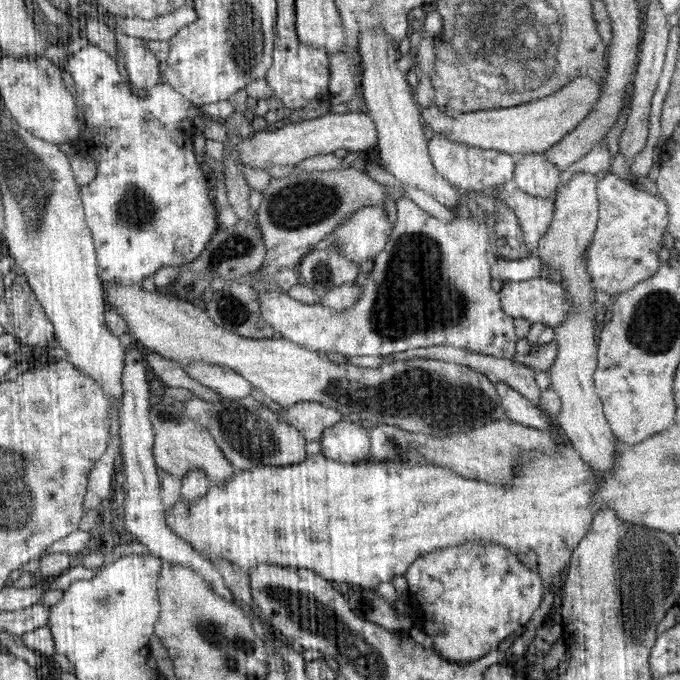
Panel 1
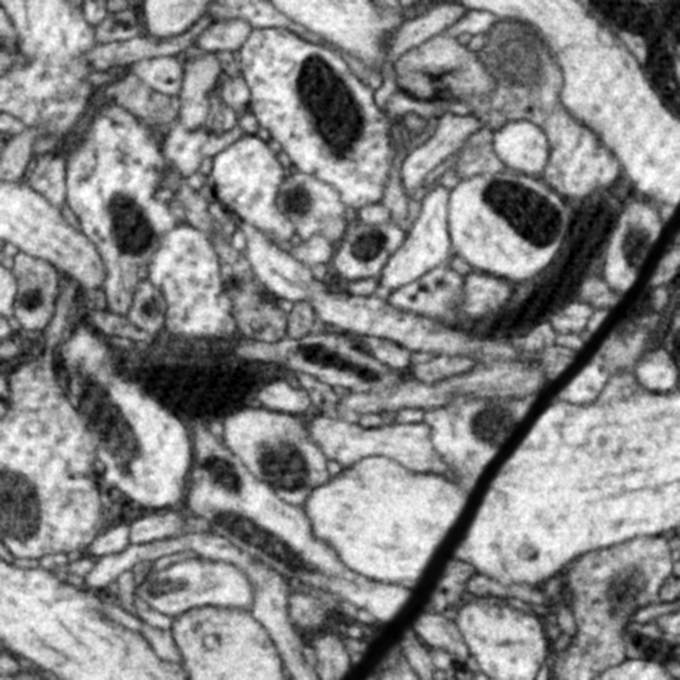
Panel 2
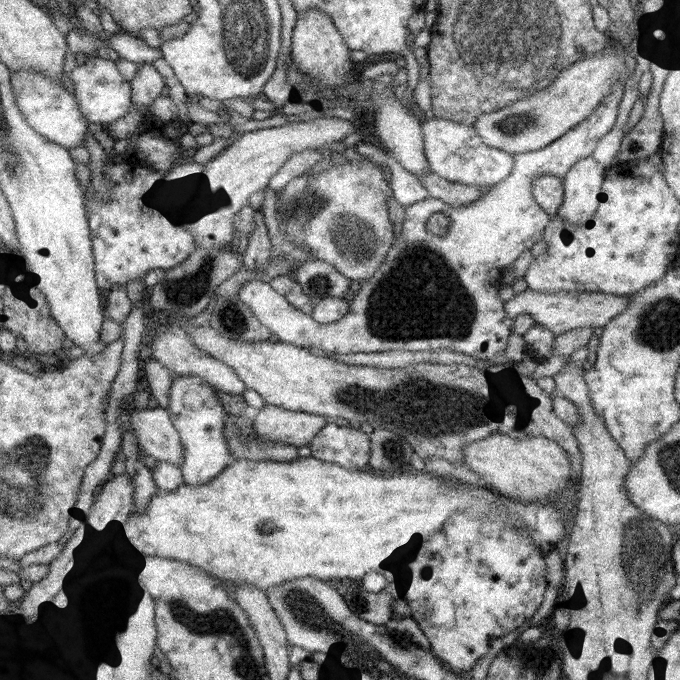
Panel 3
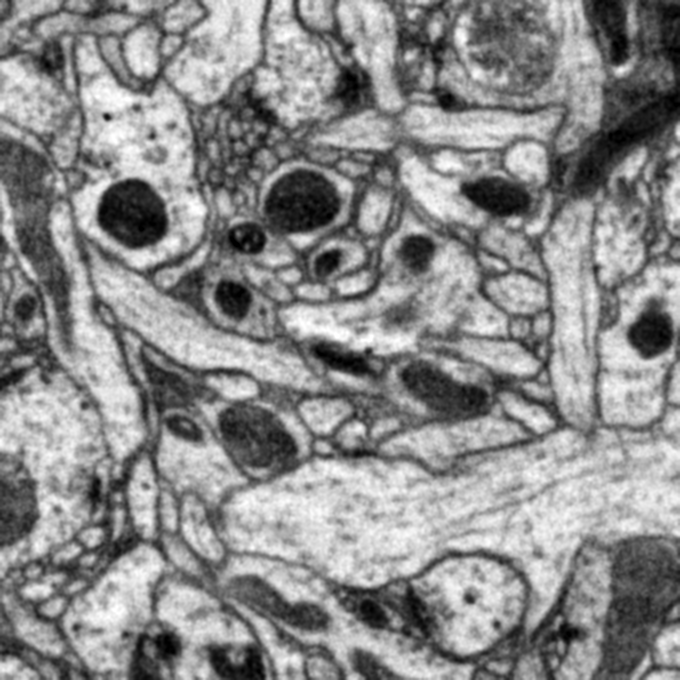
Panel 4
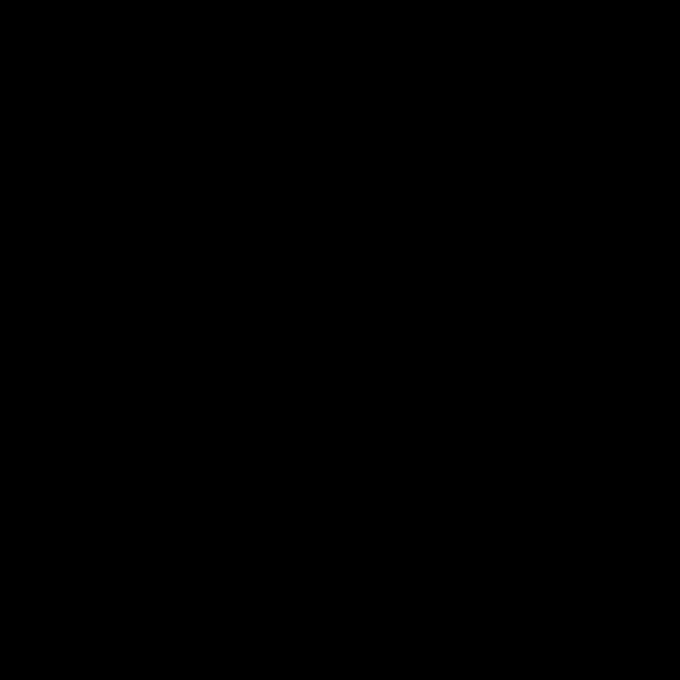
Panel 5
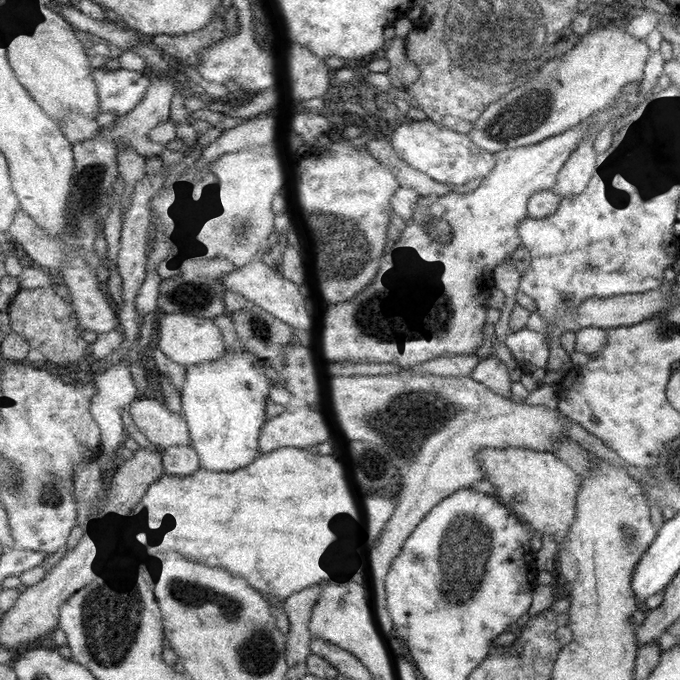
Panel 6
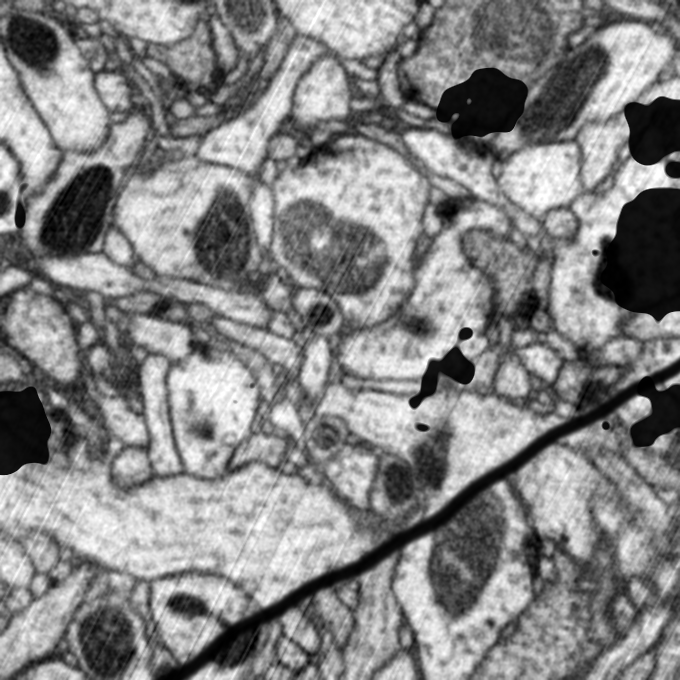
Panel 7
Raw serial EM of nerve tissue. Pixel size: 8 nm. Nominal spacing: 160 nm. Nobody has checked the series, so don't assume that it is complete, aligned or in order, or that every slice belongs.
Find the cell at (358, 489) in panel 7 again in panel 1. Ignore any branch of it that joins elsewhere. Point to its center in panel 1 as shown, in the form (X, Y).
(346, 443)

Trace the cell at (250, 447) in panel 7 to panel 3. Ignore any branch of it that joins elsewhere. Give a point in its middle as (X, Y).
(273, 424)

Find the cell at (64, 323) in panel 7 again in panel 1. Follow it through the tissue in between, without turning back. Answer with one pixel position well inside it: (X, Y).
(28, 318)

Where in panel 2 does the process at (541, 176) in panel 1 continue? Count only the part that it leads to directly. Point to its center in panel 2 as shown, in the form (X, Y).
(521, 147)

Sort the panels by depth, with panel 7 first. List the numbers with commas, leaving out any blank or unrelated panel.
7, 6, 3, 1, 4, 2

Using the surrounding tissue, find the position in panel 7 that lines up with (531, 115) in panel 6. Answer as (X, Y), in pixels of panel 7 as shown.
(549, 121)

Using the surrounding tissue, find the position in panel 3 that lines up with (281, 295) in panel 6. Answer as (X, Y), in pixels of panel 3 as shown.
(256, 300)

